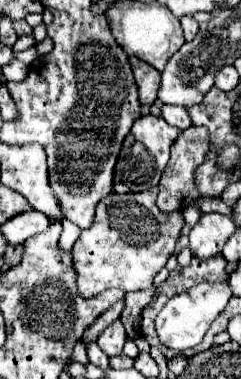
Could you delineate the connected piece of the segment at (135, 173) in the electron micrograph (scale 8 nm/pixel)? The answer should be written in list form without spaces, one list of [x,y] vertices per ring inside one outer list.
[[[142,116],[132,124],[132,130],[128,132],[116,168],[114,168],[114,188],[112,192],[116,194],[126,194],[126,192],[144,192],[154,186],[158,186],[158,180],[162,176],[162,170],[168,164],[170,158],[170,146],[178,138],[180,130],[170,126],[162,116]]]

